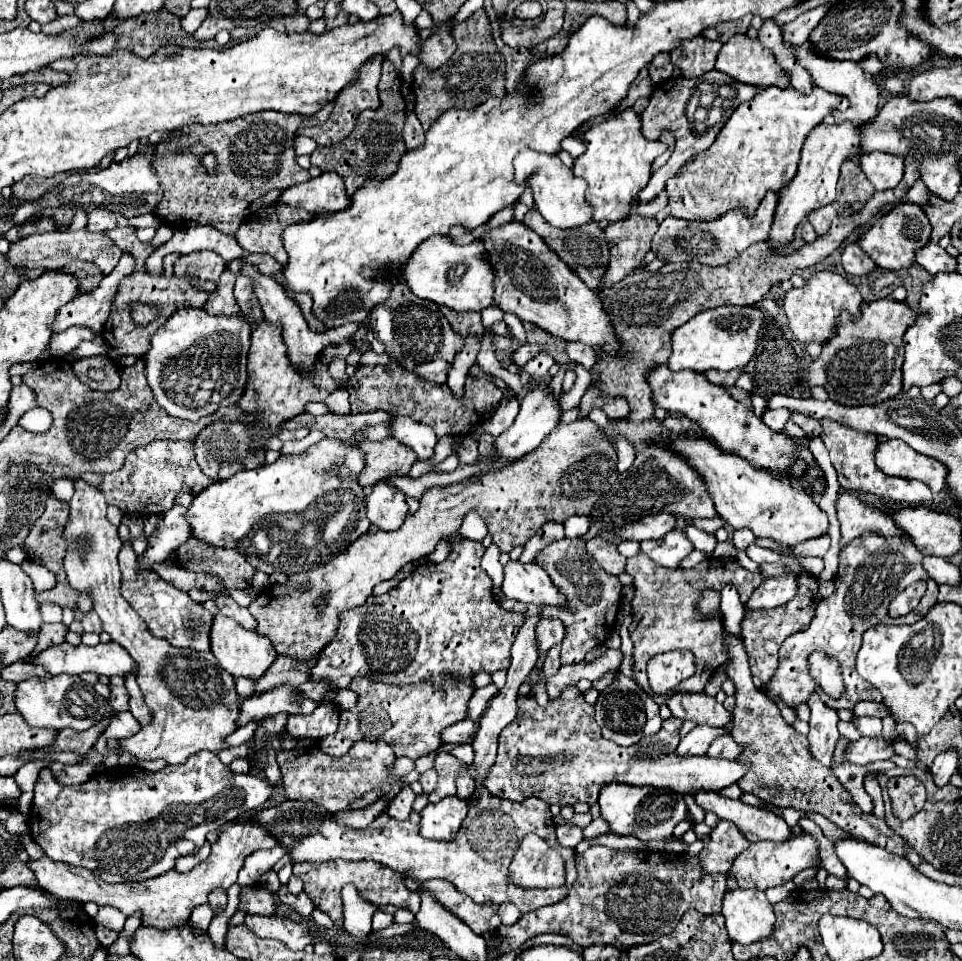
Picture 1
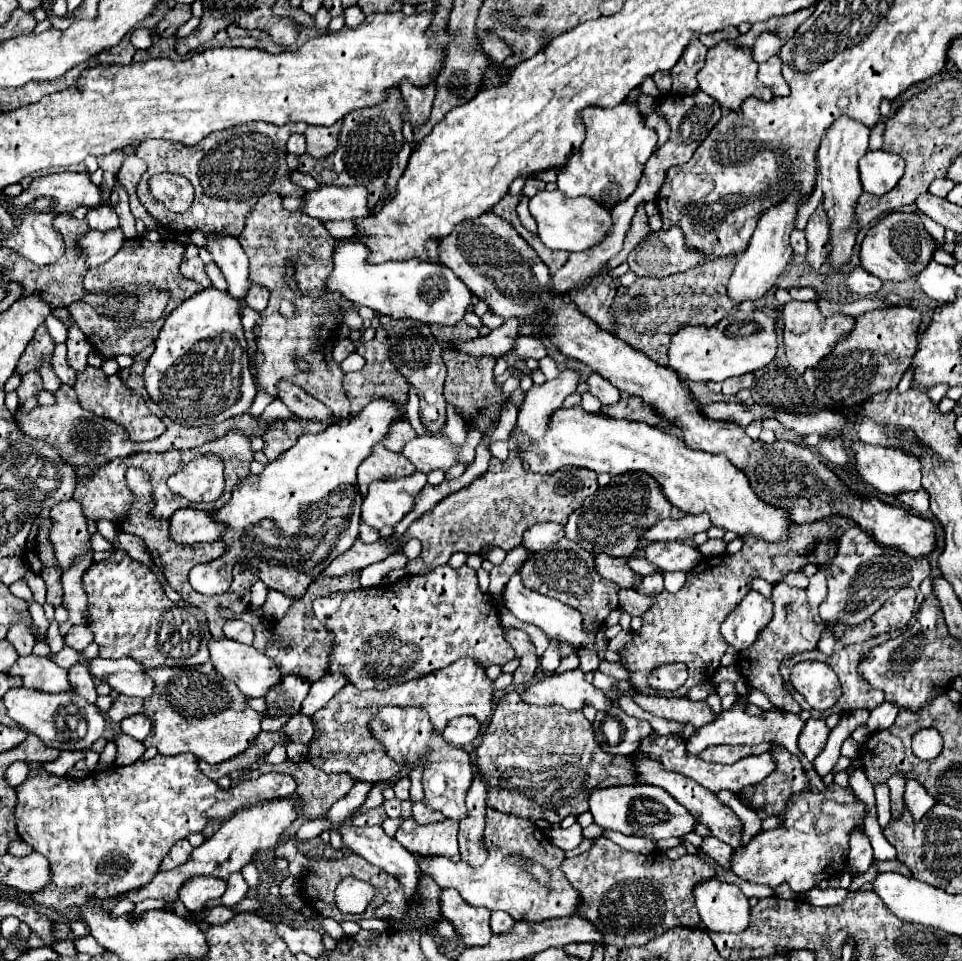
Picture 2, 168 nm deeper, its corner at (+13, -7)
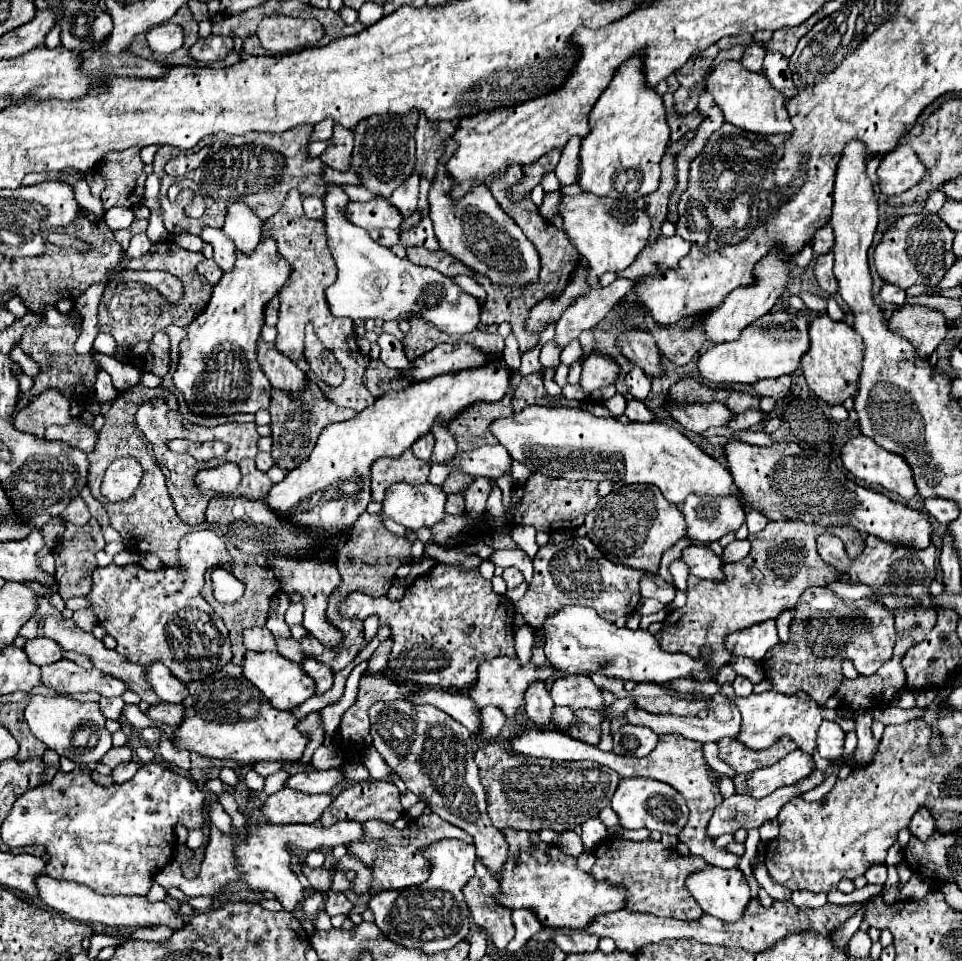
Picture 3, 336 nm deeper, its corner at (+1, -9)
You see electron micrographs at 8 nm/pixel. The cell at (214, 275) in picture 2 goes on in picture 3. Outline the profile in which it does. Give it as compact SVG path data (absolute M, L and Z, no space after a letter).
M202 228L202 234L200 234L208 244L212 244L214 248L214 260L216 264L228 272L234 268L234 262L236 262L236 248L232 244L232 240L222 232L222 230L216 230L216 228Z

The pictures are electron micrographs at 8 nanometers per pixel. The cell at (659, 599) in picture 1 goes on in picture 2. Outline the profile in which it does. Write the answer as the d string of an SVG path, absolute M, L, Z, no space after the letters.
M822 520L802 526L792 524L788 534L778 542L768 542L756 536L748 536L742 540L744 546L738 554L704 558L700 566L688 572L686 584L676 594L660 592L654 596L656 604L642 616L642 630L636 632L632 642L628 642L622 650L622 664L628 668L630 678L640 688L640 692L662 694L658 690L648 688L648 674L662 664L684 662L688 666L690 684L708 680L712 672L716 672L716 668L720 666L720 658L728 648L728 644L718 634L720 624L752 590L754 578L762 578L774 586L782 582L788 572L800 572L806 564L822 566L838 552L836 524Z

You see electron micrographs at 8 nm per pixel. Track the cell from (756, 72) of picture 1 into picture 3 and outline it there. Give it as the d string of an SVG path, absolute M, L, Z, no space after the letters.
M740 60L720 62L712 74L706 78L706 88L714 96L716 104L724 112L724 120L756 134L790 134L792 124L784 108L784 94L776 92L764 72L746 70Z

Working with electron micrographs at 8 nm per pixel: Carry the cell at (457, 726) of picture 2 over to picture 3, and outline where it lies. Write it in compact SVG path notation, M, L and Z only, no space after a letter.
M494 706L484 708L482 714L480 714L480 732L476 732L476 738L482 740L482 742L496 740L504 722L506 722L506 718L504 718L502 710L498 710Z

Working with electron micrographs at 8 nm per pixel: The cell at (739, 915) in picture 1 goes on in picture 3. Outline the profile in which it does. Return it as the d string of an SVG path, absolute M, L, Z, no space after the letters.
M706 866L700 872L694 872L688 880L688 890L700 908L724 920L728 924L740 920L744 916L744 908L750 902L750 886L746 876L738 868L716 868Z

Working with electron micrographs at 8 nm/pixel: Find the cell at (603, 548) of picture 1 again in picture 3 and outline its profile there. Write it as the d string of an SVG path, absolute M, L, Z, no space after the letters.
M644 572L642 580L640 580L640 594L642 594L642 598L656 598L662 604L670 604L674 600L676 588L666 584L658 574Z

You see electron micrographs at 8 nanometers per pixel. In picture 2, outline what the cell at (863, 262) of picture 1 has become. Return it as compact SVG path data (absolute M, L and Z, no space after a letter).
M856 268L854 272L848 274L848 288L850 288L850 292L866 296L866 294L878 292L882 288L882 280L868 274L864 268Z

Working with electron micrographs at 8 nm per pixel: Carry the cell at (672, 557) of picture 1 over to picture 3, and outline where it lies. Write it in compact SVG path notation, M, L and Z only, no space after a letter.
M692 544L684 548L680 560L688 566L690 574L698 578L722 580L722 560L704 544Z

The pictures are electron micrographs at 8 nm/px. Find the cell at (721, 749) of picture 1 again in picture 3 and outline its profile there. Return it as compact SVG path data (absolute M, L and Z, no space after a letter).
M724 738L718 742L720 758L738 774L748 774L756 768L764 768L770 764L776 764L782 756L796 750L796 744L788 738L782 738L782 744L774 744L768 750L750 750L744 748L734 738Z

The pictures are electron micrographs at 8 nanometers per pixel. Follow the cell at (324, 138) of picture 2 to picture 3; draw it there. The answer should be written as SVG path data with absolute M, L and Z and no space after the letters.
M336 124L333 128L330 142L332 144L324 150L320 160L326 166L334 168L334 170L348 170L350 168L350 156L352 156L354 148L354 134L352 130Z

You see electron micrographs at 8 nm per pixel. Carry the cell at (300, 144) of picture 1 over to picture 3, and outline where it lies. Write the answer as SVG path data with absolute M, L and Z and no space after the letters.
M324 120L324 122L316 124L314 132L310 136L310 142L314 142L314 140L328 140L332 136L332 126L334 126L332 120Z

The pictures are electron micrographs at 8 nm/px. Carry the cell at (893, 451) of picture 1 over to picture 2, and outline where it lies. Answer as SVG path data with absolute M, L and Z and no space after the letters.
M854 442L852 452L854 452L854 460L856 460L854 464L856 464L858 476L866 484L874 486L880 494L898 496L904 492L920 490L920 460L916 456L906 454L902 450L872 446L872 444L864 444L864 442Z

